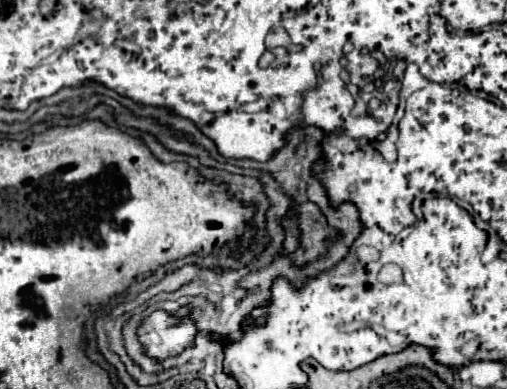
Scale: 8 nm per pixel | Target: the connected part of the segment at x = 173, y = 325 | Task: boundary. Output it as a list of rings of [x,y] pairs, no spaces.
[[[180,306],[174,314],[168,314],[166,310],[154,310],[150,316],[146,316],[138,328],[138,340],[144,348],[144,354],[162,362],[168,356],[178,356],[186,348],[192,348],[194,338],[198,336],[198,328],[196,322],[188,316],[190,316],[190,306]]]

